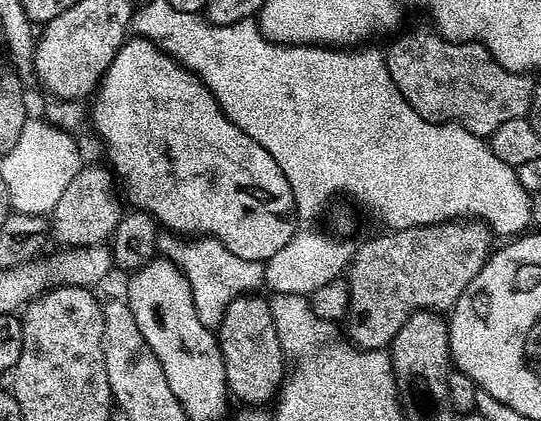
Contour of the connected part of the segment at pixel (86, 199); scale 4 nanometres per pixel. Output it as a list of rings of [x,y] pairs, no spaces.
[[[80,167],[73,182],[65,186],[65,194],[61,194],[57,206],[53,206],[49,214],[50,239],[55,239],[57,243],[64,244],[64,249],[70,250],[88,248],[91,244],[103,244],[111,237],[125,208],[117,192],[115,197],[115,192],[111,189],[112,177],[108,176],[99,168]]]

